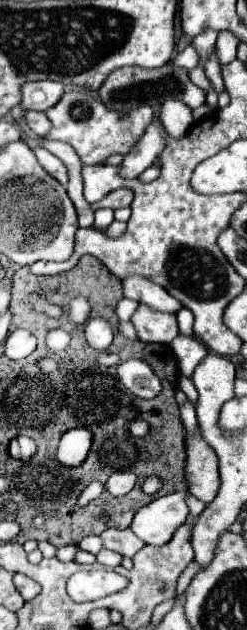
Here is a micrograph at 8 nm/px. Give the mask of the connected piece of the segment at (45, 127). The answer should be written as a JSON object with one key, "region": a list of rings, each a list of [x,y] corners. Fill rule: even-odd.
{"region":[[[28,110],[26,112],[26,122],[30,126],[30,130],[34,130],[38,136],[46,136],[46,132],[50,130],[50,120],[44,112],[34,112],[34,110]]]}

